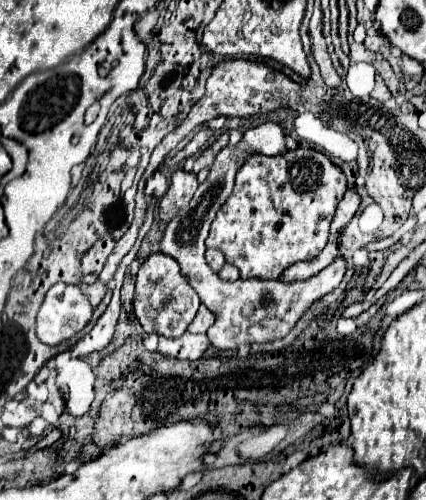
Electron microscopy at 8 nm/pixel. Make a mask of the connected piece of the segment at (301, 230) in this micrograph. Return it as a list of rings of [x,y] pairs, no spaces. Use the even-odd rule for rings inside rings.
[[[296,148],[294,152],[278,156],[252,154],[238,170],[236,186],[210,226],[206,248],[222,250],[226,262],[238,266],[240,278],[278,278],[292,264],[312,260],[322,252],[328,242],[328,230],[336,204],[342,200],[346,190],[348,186],[342,170],[316,150]]]

